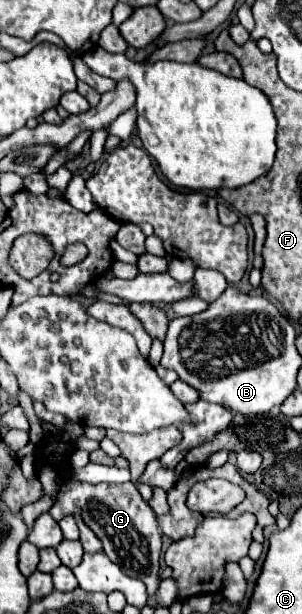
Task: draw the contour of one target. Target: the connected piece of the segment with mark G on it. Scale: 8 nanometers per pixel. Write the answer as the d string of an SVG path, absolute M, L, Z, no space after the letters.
M69 481L61 487L55 505L49 511L59 522L66 515L79 515L87 527L103 543L107 557L117 563L127 575L141 579L147 585L149 597L157 595L159 589L159 555L161 555L161 533L155 521L155 513L149 503L141 497L137 483L127 481L121 485L89 485L81 481Z

